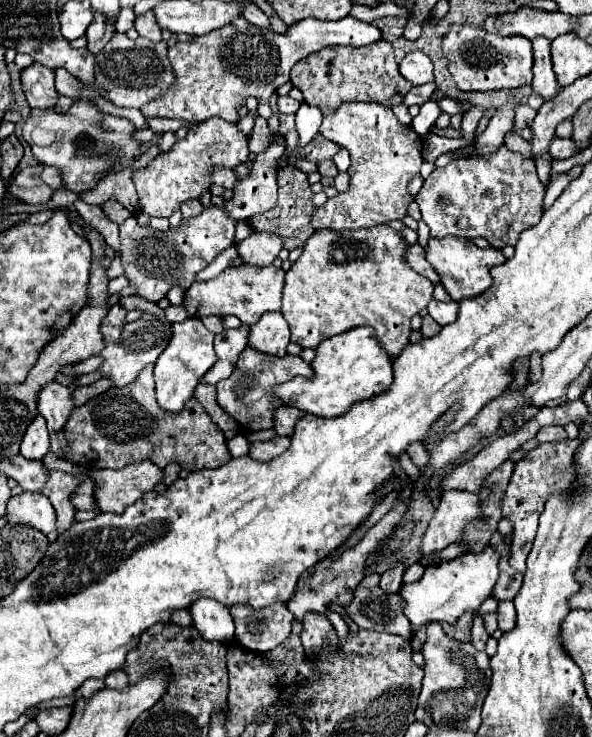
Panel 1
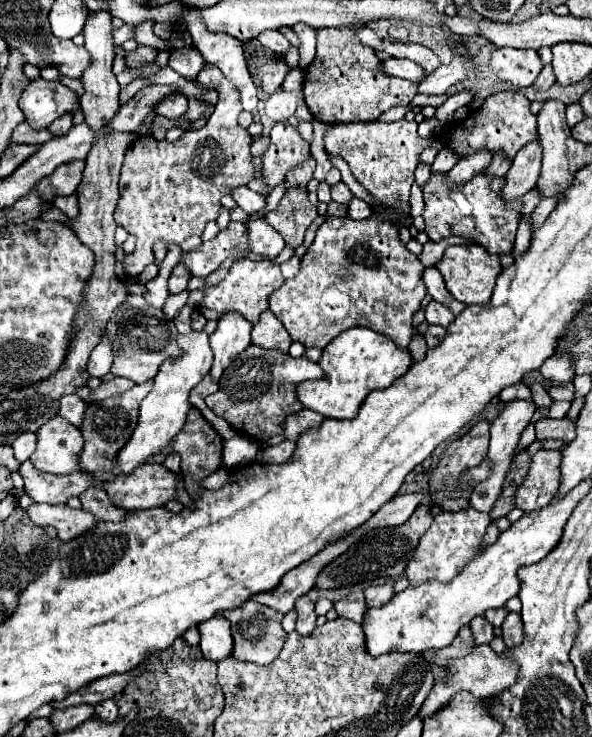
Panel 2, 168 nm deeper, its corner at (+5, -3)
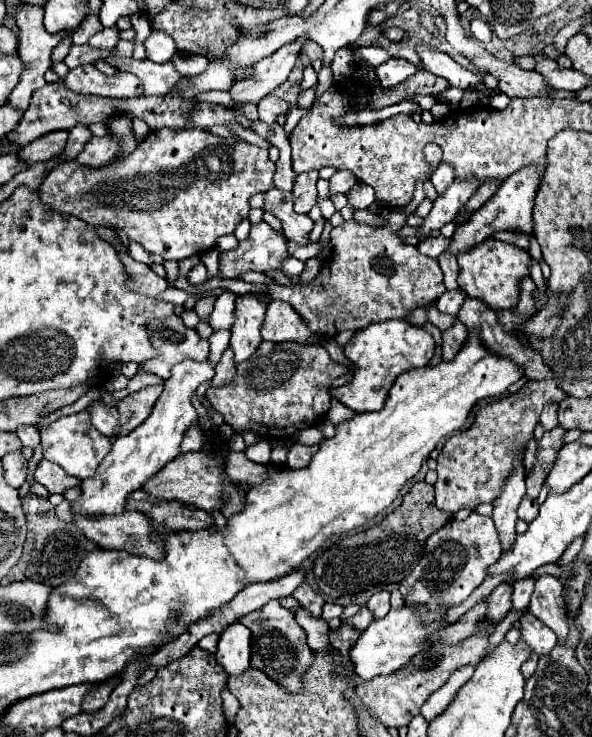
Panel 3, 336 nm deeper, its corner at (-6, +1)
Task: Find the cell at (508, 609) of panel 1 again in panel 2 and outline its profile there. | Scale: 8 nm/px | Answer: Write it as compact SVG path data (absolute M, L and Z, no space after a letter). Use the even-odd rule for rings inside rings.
M510 612L502 624L502 638L506 642L508 648L520 646L524 642L524 626L522 626L522 618L516 612Z

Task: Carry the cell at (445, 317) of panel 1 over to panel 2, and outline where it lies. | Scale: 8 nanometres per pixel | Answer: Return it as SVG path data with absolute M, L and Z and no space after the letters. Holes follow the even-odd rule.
M434 300L426 306L424 314L426 314L426 320L428 320L430 324L440 324L440 326L444 326L444 328L454 320L454 314L452 314L444 304L434 302Z

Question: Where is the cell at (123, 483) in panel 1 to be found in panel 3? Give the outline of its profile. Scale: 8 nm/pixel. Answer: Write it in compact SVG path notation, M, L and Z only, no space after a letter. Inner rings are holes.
M203 452L179 454L179 458L173 458L167 466L163 466L159 474L151 476L141 490L153 498L179 500L181 504L191 504L207 512L219 510L223 506L221 484L229 482L223 466L225 466L225 458L211 458L211 454L203 454Z

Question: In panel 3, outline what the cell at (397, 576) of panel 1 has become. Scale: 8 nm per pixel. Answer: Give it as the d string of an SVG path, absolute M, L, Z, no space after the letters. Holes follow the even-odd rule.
M381 590L381 592L373 594L373 596L369 598L367 606L369 606L369 610L373 610L373 616L375 616L375 618L387 616L387 612L389 612L389 592L387 592L387 590Z

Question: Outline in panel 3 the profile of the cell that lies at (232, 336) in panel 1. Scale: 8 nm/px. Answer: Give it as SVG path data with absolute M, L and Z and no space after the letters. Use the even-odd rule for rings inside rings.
M243 294L235 302L235 322L231 326L229 348L235 354L235 364L247 360L261 344L261 324L265 318L265 302L259 302L251 294Z

